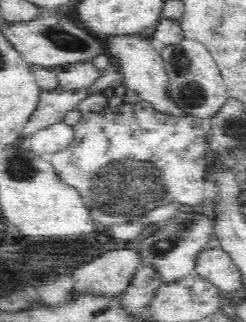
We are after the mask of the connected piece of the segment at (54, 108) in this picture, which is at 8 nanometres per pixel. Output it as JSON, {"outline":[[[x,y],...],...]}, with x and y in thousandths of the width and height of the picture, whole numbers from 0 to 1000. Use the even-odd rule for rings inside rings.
{"outline":[[[451,189],[439,211],[407,224],[386,255],[309,283],[244,270],[224,270],[211,283],[171,280],[159,289],[142,342],[73,410],[77,435],[85,438],[211,385],[256,379],[272,348],[305,342],[325,311],[407,292],[407,283],[451,267],[467,248],[496,248],[496,236],[476,220],[476,202]]]}

